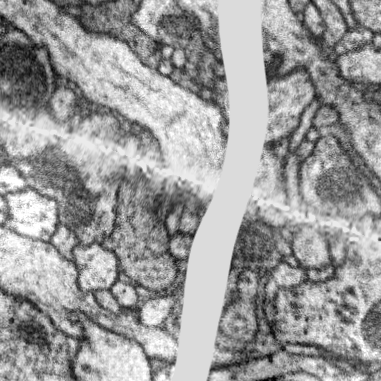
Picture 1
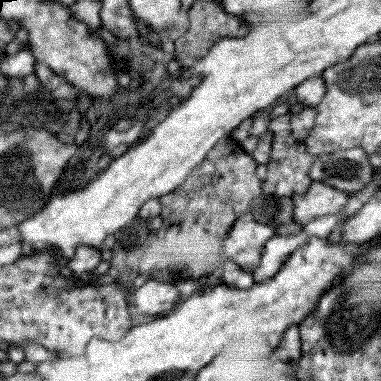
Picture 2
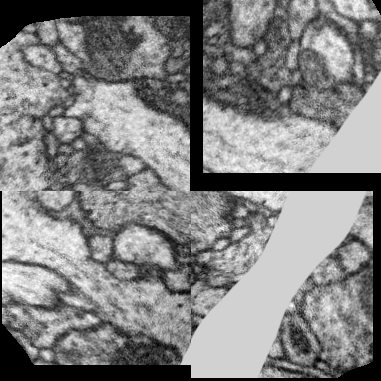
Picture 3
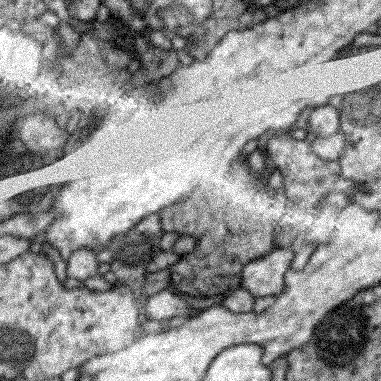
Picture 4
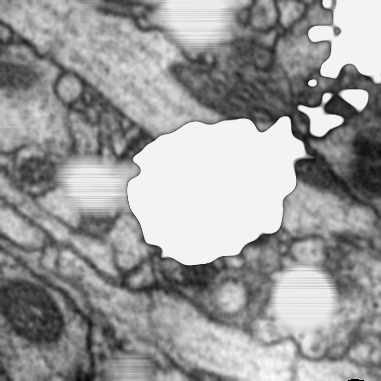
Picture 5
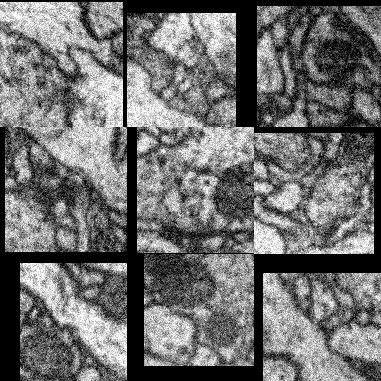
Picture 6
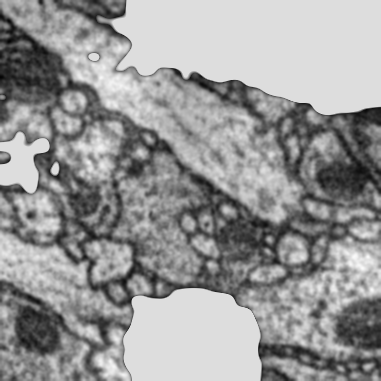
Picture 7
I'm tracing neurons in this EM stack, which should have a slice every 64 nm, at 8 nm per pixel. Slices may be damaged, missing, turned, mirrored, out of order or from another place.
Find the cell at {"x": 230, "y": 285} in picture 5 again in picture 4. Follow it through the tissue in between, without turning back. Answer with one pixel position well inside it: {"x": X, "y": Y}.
{"x": 160, "y": 307}

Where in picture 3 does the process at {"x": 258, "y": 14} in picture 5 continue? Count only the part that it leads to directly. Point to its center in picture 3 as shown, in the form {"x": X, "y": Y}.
{"x": 302, "y": 7}

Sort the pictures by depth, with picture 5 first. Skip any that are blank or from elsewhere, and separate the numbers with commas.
5, 2, 3, 4, 7, 1, 6

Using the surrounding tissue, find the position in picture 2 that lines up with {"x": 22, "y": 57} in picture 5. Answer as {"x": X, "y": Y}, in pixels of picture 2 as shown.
{"x": 364, "y": 60}

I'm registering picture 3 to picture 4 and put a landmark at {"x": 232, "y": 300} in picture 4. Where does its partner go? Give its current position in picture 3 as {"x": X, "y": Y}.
{"x": 97, "y": 241}

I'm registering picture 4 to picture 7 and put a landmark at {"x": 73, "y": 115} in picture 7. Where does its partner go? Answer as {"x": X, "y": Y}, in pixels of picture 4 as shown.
{"x": 323, "y": 138}

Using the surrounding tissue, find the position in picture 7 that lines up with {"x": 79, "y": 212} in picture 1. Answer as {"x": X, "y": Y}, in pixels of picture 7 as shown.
{"x": 81, "y": 209}

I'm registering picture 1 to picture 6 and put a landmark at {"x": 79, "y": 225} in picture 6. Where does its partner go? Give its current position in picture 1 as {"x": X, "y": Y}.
{"x": 190, "y": 225}

